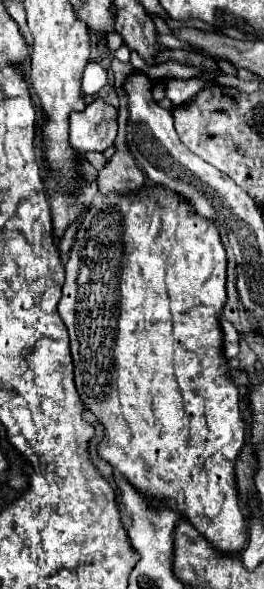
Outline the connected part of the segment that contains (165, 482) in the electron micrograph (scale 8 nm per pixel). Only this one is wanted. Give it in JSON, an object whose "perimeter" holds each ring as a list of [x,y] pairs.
{"perimeter":[[[144,183],[142,189],[130,193],[110,193],[106,197],[96,197],[90,209],[84,213],[78,225],[74,245],[64,263],[66,279],[62,285],[62,299],[58,303],[58,313],[70,335],[70,351],[74,361],[74,383],[82,405],[94,413],[94,417],[104,427],[104,437],[98,443],[98,455],[112,465],[114,473],[126,477],[138,493],[150,493],[158,501],[174,501],[176,511],[186,517],[198,533],[222,555],[240,555],[248,541],[248,521],[240,505],[240,493],[236,485],[236,461],[238,453],[246,443],[246,421],[240,413],[240,391],[230,377],[230,361],[224,357],[224,337],[220,327],[220,311],[226,305],[226,251],[220,241],[220,233],[214,221],[192,211],[190,201],[162,189],[160,185]]]}

